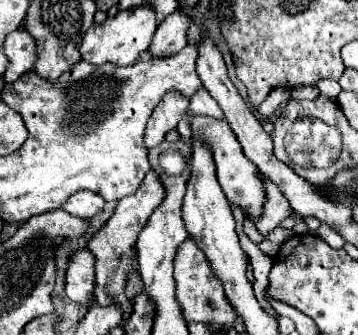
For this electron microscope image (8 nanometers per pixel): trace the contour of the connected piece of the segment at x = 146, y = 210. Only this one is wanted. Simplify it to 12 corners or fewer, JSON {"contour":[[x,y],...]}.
{"contour":[[150,171],[122,197],[86,249],[96,257],[94,303],[124,307],[134,243],[164,187]]}

